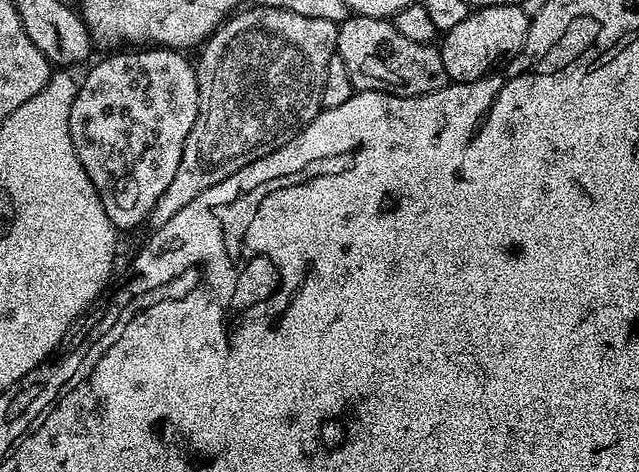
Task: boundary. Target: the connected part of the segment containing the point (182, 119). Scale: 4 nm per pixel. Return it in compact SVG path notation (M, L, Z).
M133 48L130 54L109 54L102 62L94 61L88 67L85 79L80 79L77 87L75 100L69 105L69 127L71 128L71 144L75 144L75 152L79 156L79 164L87 172L91 184L95 184L95 192L103 204L103 212L111 220L111 224L116 226L118 231L125 232L132 226L144 223L149 217L149 213L155 208L159 196L163 196L167 184L175 177L175 171L179 169L179 160L183 160L183 144L187 144L187 136L195 124L195 116L199 112L199 88L197 87L197 71L194 63L185 59L186 55L180 50L168 48Z

